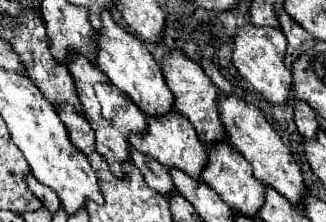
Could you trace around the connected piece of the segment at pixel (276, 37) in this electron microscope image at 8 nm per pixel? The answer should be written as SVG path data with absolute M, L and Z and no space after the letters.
M246 24L236 34L234 42L236 46L234 46L232 62L242 74L242 78L248 80L270 104L286 106L290 100L290 92L292 92L292 72L284 64L288 42L282 30L266 30L266 28L256 28L252 24Z

